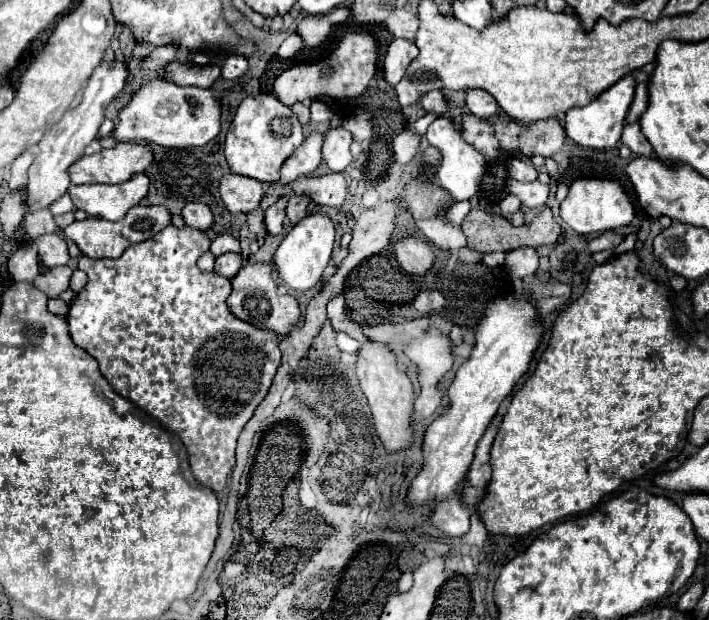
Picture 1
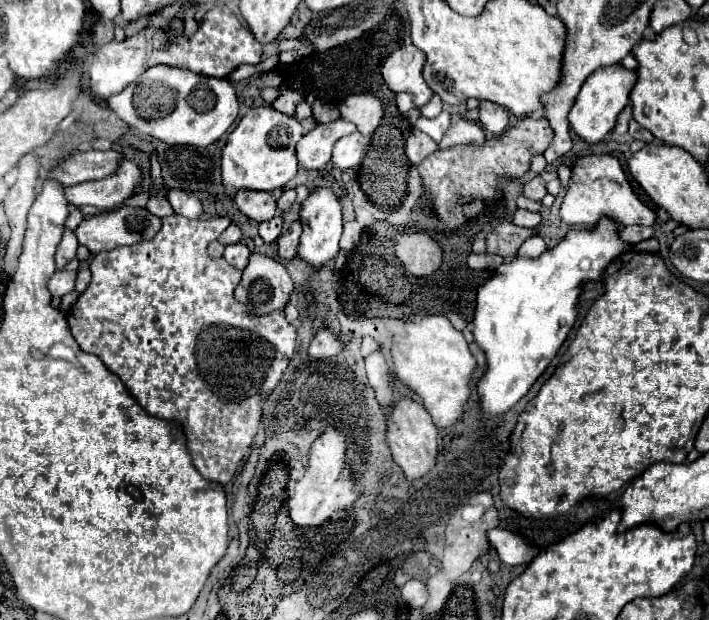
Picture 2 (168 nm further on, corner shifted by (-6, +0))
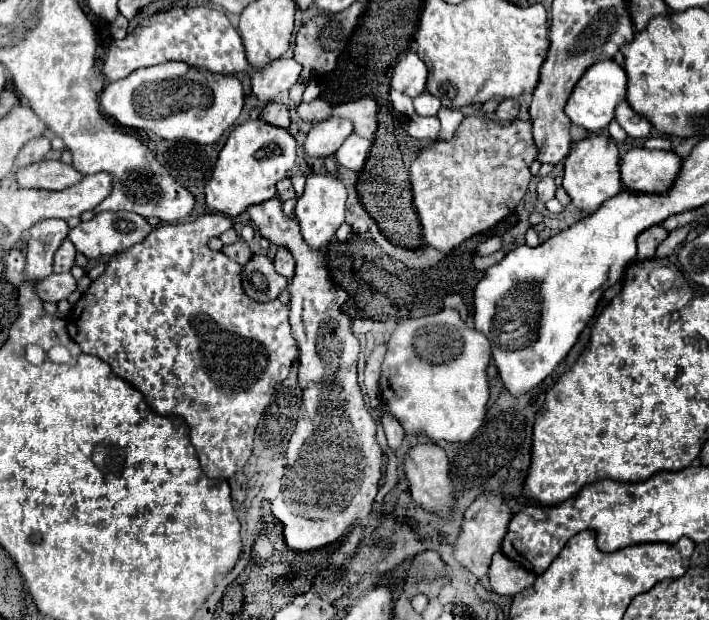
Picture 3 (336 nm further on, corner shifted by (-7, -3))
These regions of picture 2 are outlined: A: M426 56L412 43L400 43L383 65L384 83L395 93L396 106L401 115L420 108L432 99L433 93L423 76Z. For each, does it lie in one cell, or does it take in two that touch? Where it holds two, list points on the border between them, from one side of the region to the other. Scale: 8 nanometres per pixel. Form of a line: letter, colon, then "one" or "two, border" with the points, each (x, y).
A: two, border (395, 93), (404, 91), (417, 107)

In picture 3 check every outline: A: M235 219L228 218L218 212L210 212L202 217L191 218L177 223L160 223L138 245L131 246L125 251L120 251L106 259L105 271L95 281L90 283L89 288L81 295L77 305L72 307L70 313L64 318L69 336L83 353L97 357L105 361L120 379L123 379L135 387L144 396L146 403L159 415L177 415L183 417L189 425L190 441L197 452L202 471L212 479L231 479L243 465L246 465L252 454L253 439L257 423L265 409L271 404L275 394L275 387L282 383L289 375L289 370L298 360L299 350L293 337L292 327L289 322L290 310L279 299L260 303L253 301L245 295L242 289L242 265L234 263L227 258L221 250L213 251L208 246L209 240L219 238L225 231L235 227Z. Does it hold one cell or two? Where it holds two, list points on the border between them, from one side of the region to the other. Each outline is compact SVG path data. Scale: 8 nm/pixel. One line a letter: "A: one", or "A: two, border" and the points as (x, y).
A: one

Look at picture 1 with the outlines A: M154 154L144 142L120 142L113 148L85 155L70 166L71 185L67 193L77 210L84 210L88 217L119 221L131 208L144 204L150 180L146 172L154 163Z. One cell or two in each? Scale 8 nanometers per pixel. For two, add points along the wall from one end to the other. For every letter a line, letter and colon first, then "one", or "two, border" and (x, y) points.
A: two, border (145, 173), (141, 172), (132, 175), (119, 184), (98, 182), (71, 184)

